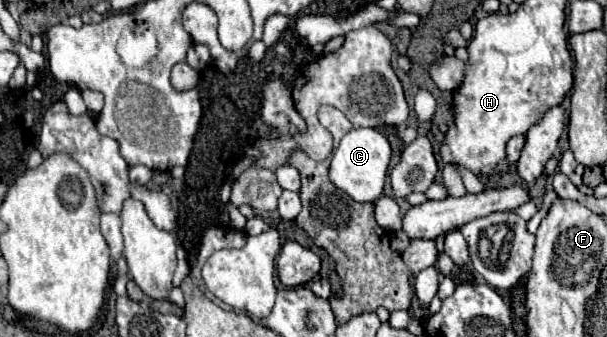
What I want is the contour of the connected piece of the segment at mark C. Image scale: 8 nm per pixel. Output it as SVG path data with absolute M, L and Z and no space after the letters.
M353 129L341 139L339 147L333 153L329 177L335 187L339 187L355 201L375 203L383 193L389 161L391 161L391 145L385 135L381 135L377 129Z

